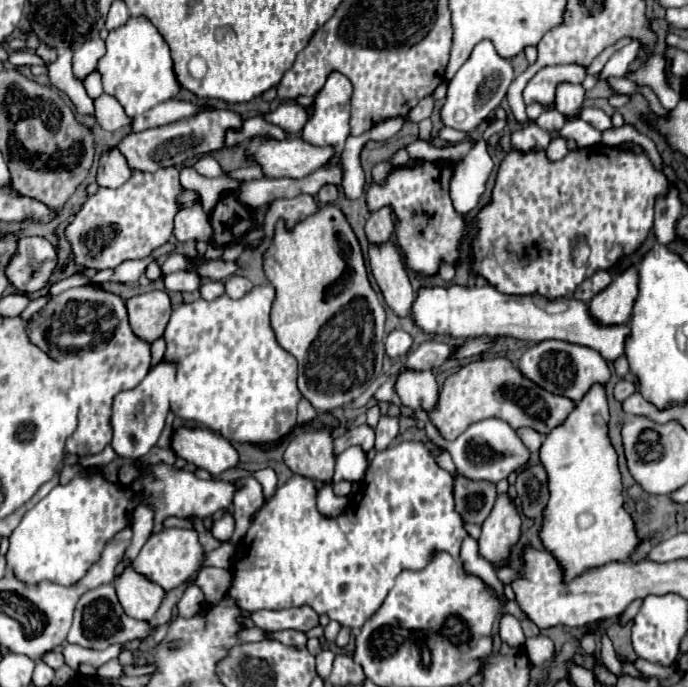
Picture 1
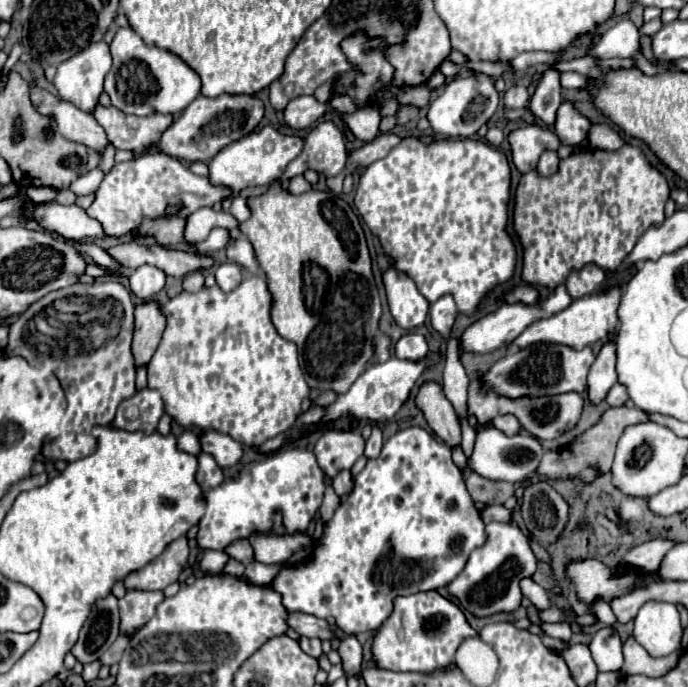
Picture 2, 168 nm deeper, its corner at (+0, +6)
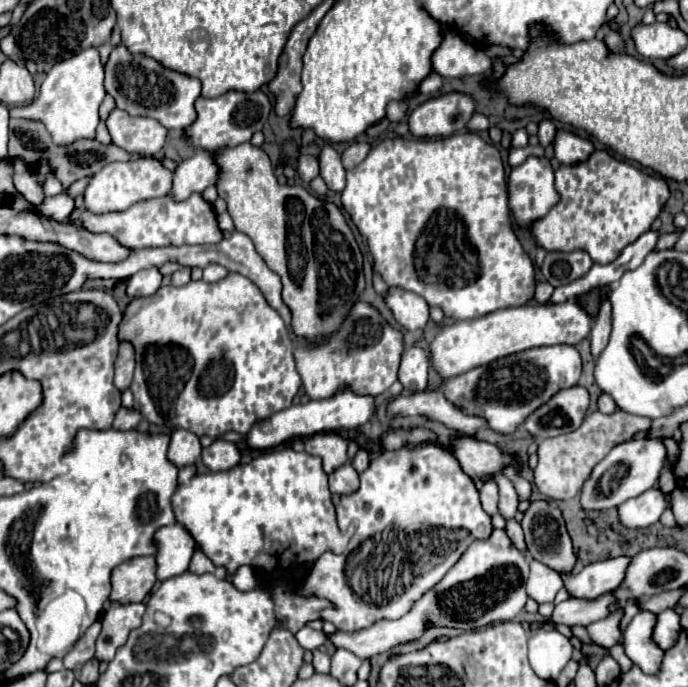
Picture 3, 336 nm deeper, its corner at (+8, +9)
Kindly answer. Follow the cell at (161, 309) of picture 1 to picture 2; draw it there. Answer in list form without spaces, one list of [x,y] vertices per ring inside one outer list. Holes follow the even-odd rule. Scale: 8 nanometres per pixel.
[[[145,301],[135,305],[135,335],[133,335],[133,353],[137,367],[147,365],[153,357],[167,319],[163,317],[159,301]]]

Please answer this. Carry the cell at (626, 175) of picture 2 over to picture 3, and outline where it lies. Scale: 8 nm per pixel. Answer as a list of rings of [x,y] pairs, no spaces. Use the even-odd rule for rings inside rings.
[[[605,150],[593,152],[587,162],[575,166],[563,164],[557,170],[557,192],[561,194],[561,202],[533,224],[537,244],[547,252],[585,250],[597,264],[613,262],[623,246],[645,234],[669,200],[669,186],[663,178],[649,176],[609,156]]]

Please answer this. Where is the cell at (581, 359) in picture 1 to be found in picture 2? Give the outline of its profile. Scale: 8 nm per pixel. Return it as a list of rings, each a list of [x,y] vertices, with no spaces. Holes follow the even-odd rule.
[[[555,343],[531,345],[527,349],[519,349],[499,359],[483,375],[483,381],[489,383],[497,393],[503,393],[513,399],[521,395],[535,397],[535,395],[557,395],[557,393],[569,393],[569,391],[585,393],[585,381],[593,361],[595,361],[595,355],[591,347],[583,347],[581,351],[575,351],[573,347],[555,345]]]

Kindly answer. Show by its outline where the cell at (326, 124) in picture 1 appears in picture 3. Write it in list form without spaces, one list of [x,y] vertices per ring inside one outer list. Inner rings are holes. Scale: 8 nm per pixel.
[[[327,144],[321,150],[319,164],[321,164],[321,178],[325,180],[327,188],[333,190],[333,192],[343,192],[343,188],[345,188],[345,168],[341,164],[339,152],[331,144]]]

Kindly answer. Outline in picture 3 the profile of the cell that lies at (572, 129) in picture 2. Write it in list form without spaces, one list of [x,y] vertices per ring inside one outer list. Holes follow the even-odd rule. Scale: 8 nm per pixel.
[[[557,132],[553,146],[555,146],[555,158],[561,164],[569,164],[569,166],[585,162],[595,150],[591,140],[585,140],[573,132]]]

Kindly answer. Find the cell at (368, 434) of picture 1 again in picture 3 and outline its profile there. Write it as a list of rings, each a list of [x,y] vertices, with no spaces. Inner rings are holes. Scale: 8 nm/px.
[[[331,432],[313,434],[311,438],[305,438],[305,452],[319,456],[323,460],[325,472],[331,474],[347,462],[347,440]]]

